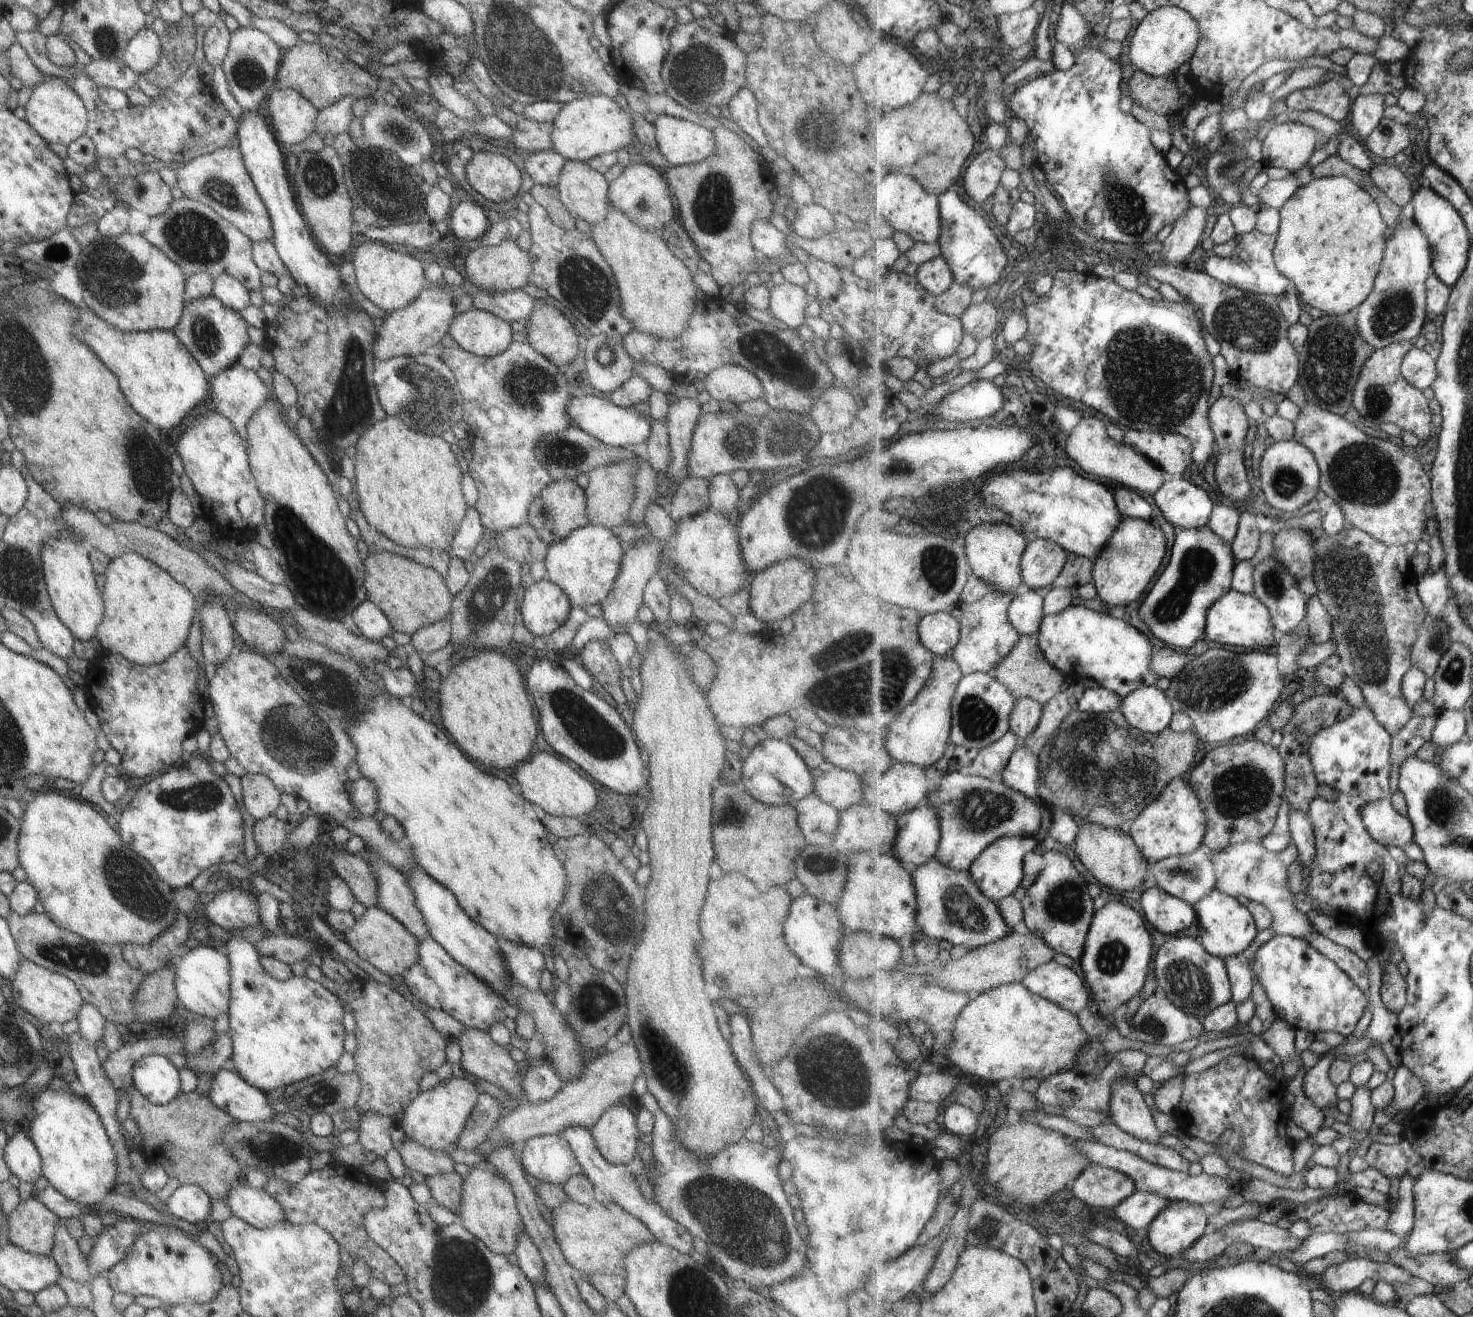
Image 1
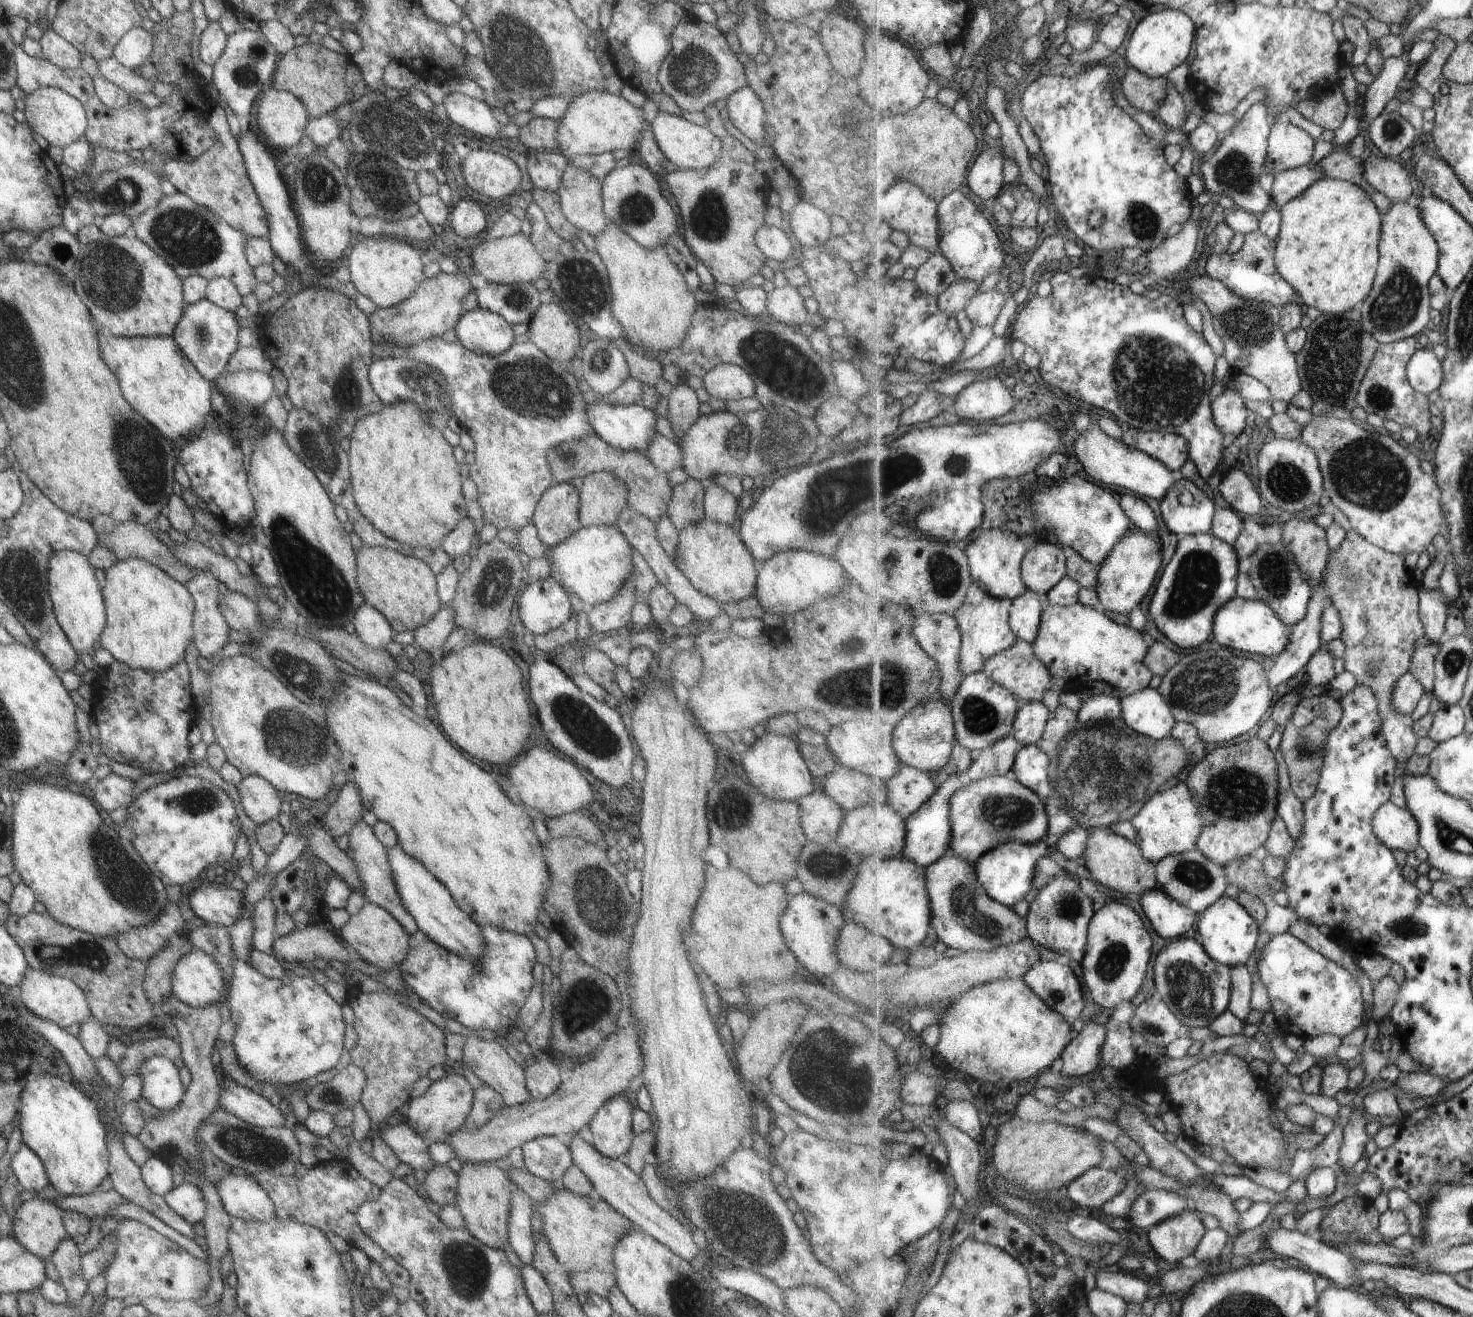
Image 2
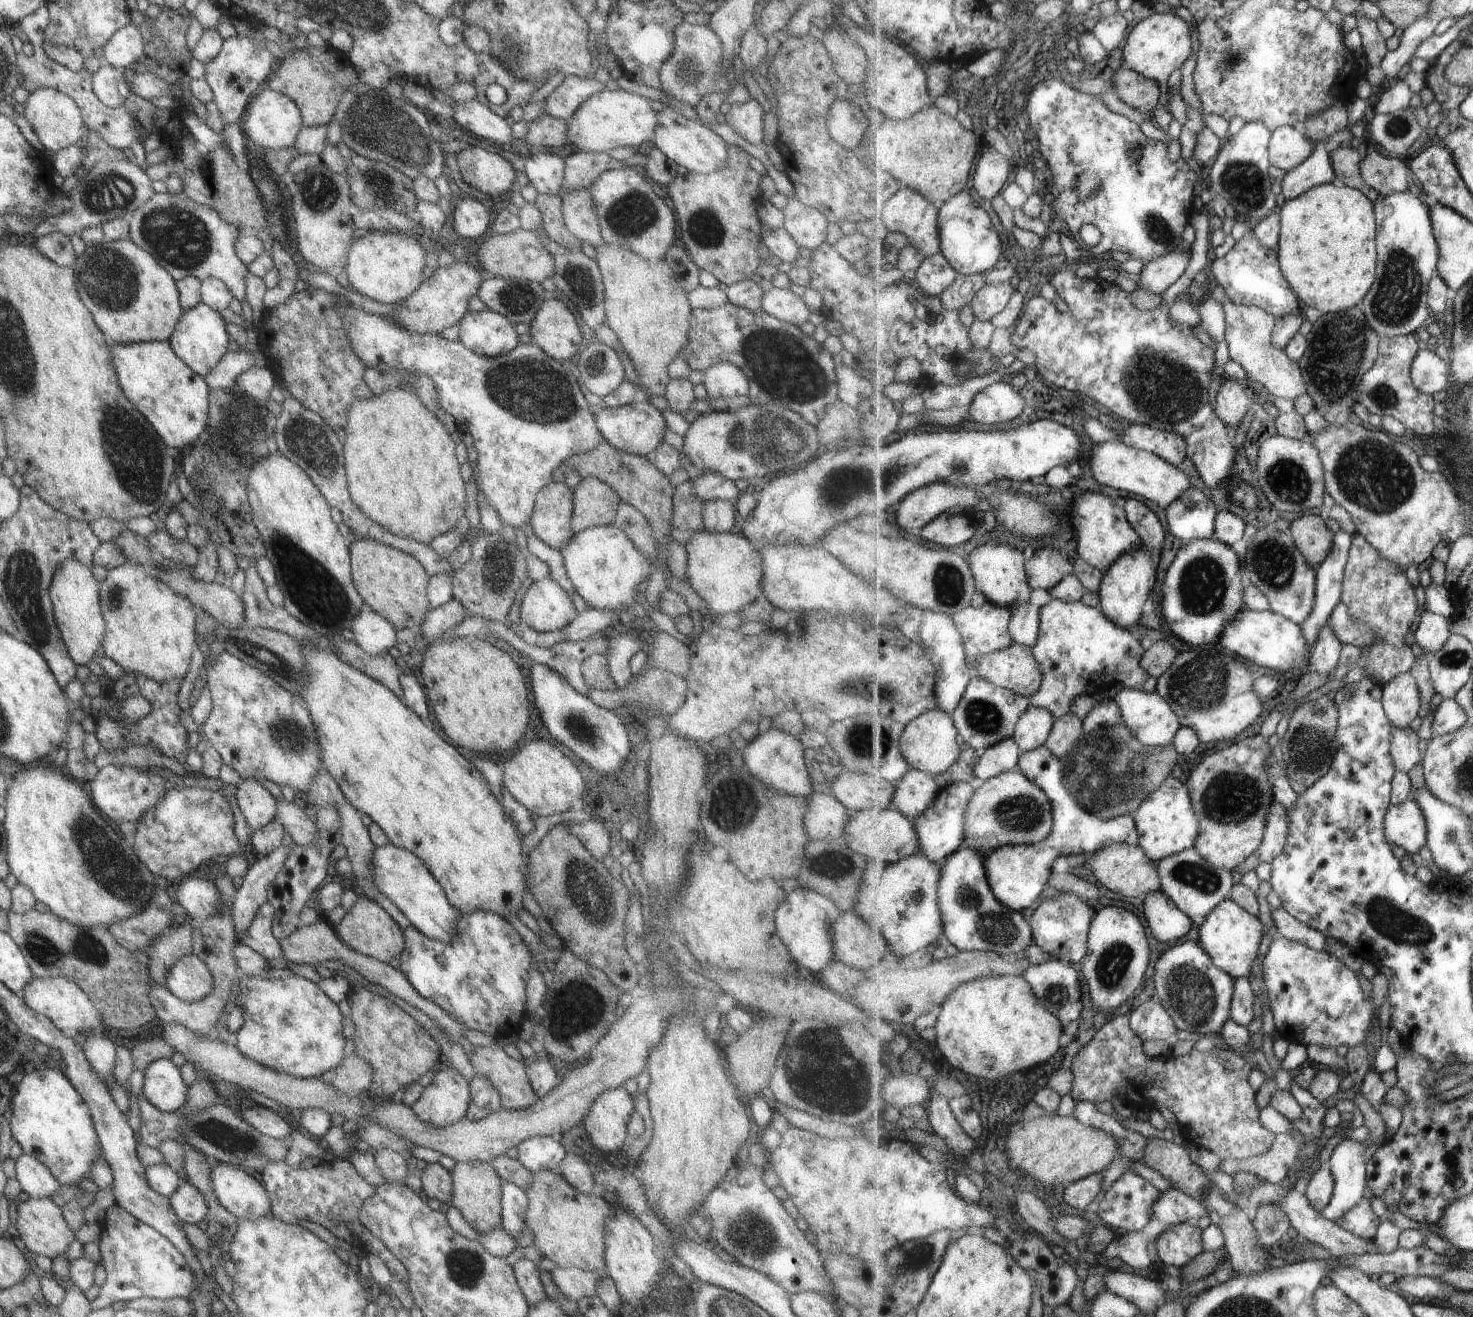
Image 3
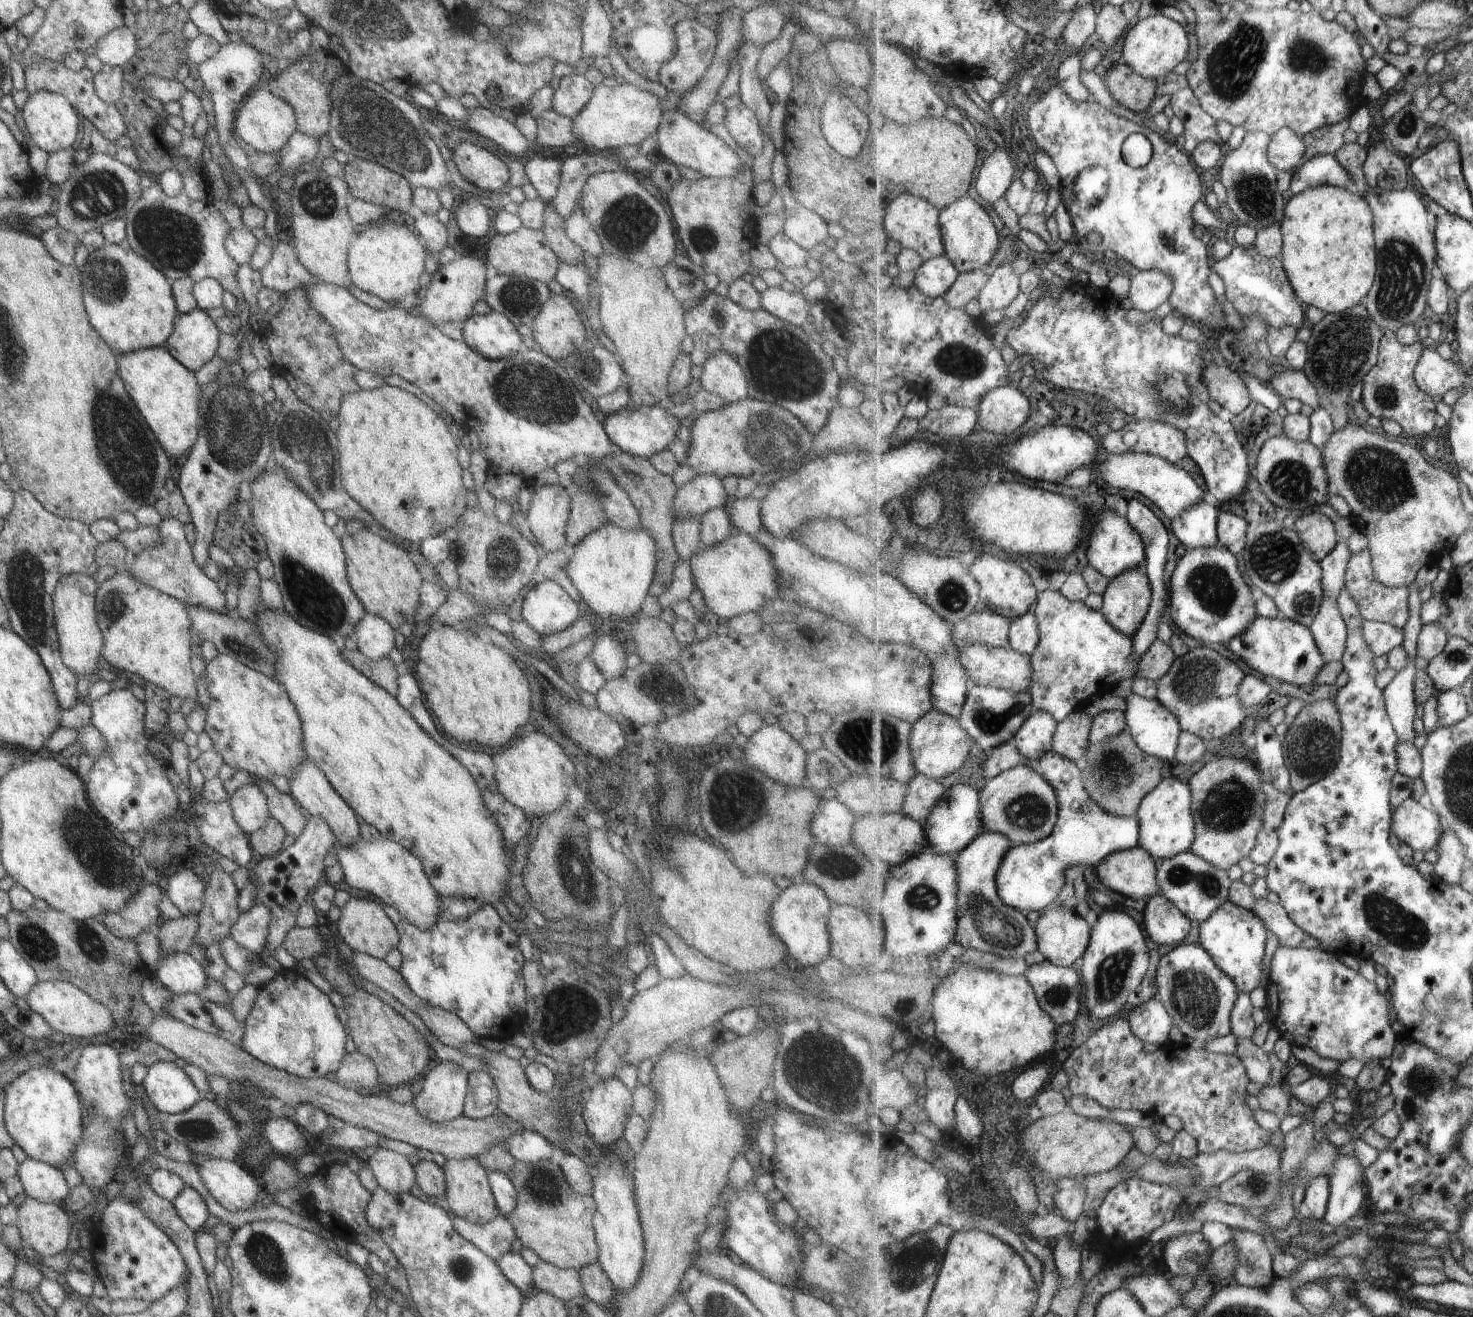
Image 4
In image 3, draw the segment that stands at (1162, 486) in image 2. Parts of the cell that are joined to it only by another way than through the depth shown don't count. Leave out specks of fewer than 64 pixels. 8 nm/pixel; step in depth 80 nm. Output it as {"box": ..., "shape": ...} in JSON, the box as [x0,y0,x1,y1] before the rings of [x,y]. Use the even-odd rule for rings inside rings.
{"box":[1089,438,1193,510],"shape":[[[1115,438],[1105,442],[1089,442],[1089,466],[1093,470],[1095,480],[1105,486],[1133,492],[1135,496],[1143,496],[1151,502],[1167,510],[1183,491],[1193,487],[1189,478],[1174,464],[1163,460],[1149,451],[1130,447],[1127,443]]]}

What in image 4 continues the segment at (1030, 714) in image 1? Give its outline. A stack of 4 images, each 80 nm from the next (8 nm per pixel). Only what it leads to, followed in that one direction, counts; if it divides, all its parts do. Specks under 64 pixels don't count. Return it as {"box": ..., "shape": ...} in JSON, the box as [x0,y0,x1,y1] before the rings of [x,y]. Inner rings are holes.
{"box":[1012,710,1058,759],"shape":[[[1038,710],[1020,726],[1012,742],[1023,756],[1038,759],[1053,751],[1053,737],[1057,727],[1058,722],[1052,714]]]}

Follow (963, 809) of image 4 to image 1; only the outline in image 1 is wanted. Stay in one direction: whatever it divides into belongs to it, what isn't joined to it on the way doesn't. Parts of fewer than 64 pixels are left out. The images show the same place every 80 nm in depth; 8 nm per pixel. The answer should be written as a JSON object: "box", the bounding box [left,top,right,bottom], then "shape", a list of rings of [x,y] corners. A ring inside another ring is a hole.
{"box":[893,804,943,873],"shape":[[[933,804],[898,816],[899,834],[893,855],[913,873],[937,854],[943,840],[943,818]]]}

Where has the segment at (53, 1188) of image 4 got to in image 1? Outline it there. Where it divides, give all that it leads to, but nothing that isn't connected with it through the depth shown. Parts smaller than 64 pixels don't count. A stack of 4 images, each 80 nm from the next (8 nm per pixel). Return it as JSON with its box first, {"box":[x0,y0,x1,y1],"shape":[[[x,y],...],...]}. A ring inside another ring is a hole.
{"box":[2,1132,42,1183],"shape":[[[15,1132],[7,1140],[2,1159],[9,1173],[16,1176],[19,1182],[33,1183],[42,1176],[39,1154],[23,1132]]]}

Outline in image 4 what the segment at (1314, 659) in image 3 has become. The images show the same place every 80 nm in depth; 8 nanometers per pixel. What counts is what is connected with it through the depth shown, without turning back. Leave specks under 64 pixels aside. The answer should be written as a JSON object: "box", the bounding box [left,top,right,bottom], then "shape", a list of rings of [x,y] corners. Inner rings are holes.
{"box":[1310,597,1348,663],"shape":[[[1330,597],[1325,599],[1320,613],[1310,626],[1317,646],[1324,655],[1326,663],[1341,661],[1344,657],[1348,635],[1348,626],[1338,607],[1338,600]]]}

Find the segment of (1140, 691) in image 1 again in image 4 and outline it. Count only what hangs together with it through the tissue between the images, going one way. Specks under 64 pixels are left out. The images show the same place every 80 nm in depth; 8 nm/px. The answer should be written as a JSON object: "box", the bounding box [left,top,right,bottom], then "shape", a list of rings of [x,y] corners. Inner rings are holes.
{"box":[1124,693,1184,762],"shape":[[[1131,693],[1124,698],[1127,708],[1124,710],[1127,731],[1136,740],[1136,743],[1147,753],[1162,758],[1165,762],[1176,762],[1176,754],[1180,745],[1180,736],[1184,731],[1180,725],[1180,718],[1165,706],[1157,697],[1144,698],[1139,694]]]}

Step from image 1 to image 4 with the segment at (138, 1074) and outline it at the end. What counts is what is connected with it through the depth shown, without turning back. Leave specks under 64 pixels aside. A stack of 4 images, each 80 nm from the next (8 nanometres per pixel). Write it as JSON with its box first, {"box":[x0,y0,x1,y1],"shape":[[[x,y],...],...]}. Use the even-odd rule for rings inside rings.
{"box":[141,1061,203,1114],"shape":[[[157,1061],[148,1066],[141,1085],[159,1113],[177,1114],[203,1097],[173,1061]]]}

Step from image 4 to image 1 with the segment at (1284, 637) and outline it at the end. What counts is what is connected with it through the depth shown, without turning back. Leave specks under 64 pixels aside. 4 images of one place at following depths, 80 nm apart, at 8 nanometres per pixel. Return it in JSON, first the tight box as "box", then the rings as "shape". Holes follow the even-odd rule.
{"box":[1207,590,1277,651],"shape":[[[1231,590],[1225,597],[1219,598],[1207,614],[1207,638],[1221,644],[1222,647],[1239,646],[1249,648],[1249,651],[1261,651],[1263,647],[1274,651],[1277,642],[1273,639],[1273,631],[1277,630],[1269,608],[1254,595],[1247,595]]]}

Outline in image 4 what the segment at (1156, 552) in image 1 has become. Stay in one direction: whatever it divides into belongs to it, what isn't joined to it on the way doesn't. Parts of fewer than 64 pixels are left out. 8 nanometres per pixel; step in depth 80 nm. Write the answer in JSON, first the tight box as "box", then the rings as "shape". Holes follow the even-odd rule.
{"box":[1100,566,1153,636],"shape":[[[1146,566],[1135,567],[1110,579],[1100,611],[1117,630],[1133,636],[1142,625],[1153,600]]]}

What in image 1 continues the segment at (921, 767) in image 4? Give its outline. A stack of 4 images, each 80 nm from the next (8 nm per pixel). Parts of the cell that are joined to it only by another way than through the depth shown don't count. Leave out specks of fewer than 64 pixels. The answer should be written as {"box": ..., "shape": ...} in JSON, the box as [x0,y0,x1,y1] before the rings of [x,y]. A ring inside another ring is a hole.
{"box":[885,656,964,768],"shape":[[[936,656],[933,674],[917,700],[906,706],[899,718],[889,726],[885,746],[895,761],[927,768],[943,758],[951,744],[953,728],[952,701],[964,675],[952,656]]]}

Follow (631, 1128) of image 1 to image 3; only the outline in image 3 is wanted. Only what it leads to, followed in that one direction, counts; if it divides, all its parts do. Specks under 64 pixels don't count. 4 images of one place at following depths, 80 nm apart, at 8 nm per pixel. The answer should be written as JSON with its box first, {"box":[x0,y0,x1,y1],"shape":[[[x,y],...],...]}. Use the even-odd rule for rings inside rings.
{"box":[581,1086,633,1152],"shape":[[[622,1086],[607,1089],[593,1101],[581,1126],[598,1151],[619,1152],[627,1144],[626,1124],[633,1111],[632,1097]]]}

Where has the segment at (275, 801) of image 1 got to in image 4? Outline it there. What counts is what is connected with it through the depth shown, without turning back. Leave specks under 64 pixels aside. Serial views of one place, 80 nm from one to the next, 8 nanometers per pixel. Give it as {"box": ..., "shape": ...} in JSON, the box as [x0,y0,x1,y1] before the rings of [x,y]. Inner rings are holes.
{"box":[229,784,270,836],"shape":[[[254,784],[242,785],[230,796],[229,806],[233,820],[246,836],[261,828],[270,817],[265,798]]]}

